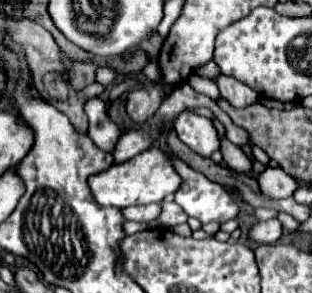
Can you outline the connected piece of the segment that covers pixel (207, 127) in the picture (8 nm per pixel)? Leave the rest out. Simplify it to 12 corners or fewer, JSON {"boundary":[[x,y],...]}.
{"boundary":[[181,112],[173,128],[201,156],[219,150],[209,118]]}

